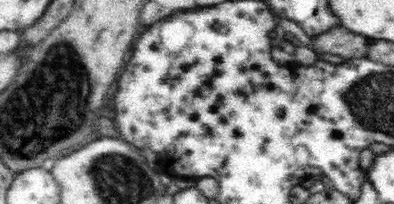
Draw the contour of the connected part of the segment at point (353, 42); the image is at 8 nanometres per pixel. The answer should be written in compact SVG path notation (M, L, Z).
M334 27L310 37L310 47L316 54L331 53L344 58L364 58L366 39L360 35L352 35L342 27Z

